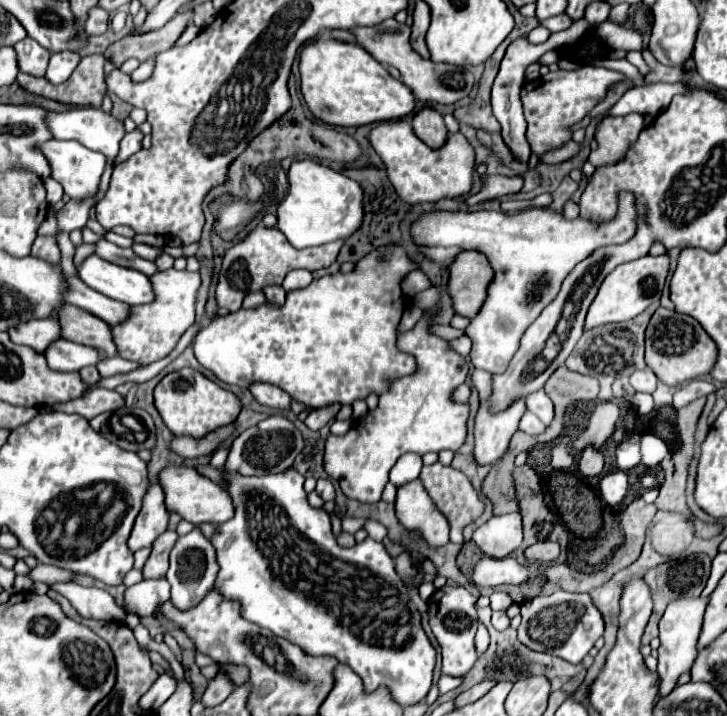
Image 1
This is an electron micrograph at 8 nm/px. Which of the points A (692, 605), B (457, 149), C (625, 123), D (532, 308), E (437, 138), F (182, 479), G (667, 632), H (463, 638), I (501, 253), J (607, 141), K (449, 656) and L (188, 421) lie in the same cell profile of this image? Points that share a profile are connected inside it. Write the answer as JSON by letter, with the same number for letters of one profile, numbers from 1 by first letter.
{"A":1,"B":2,"C":3,"D":4,"E":5,"F":6,"G":1,"H":7,"I":4,"J":3,"K":7,"L":8}

